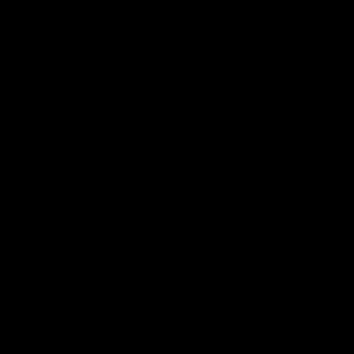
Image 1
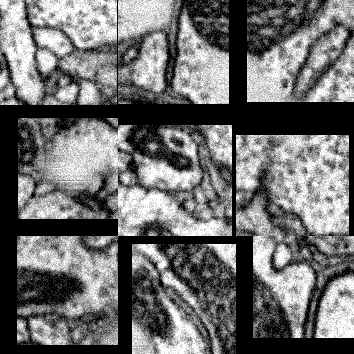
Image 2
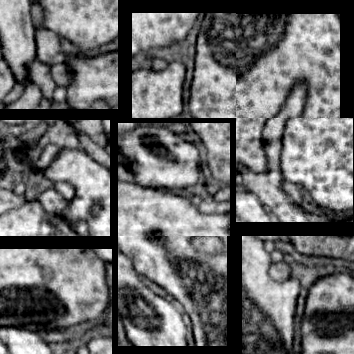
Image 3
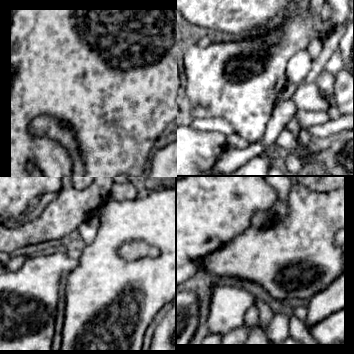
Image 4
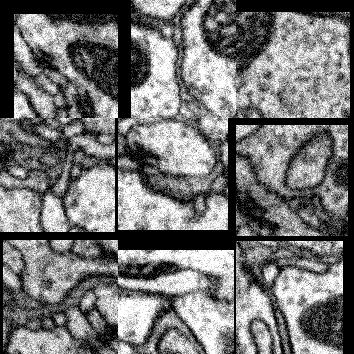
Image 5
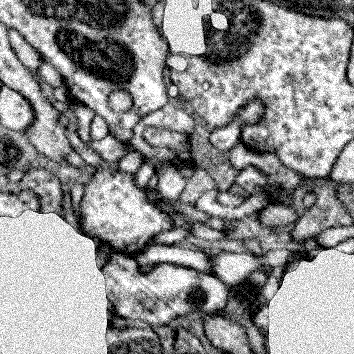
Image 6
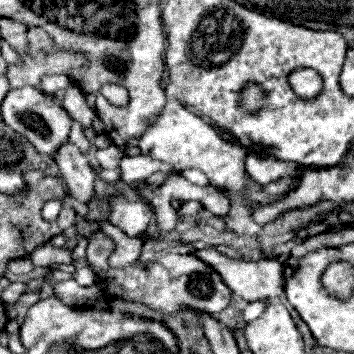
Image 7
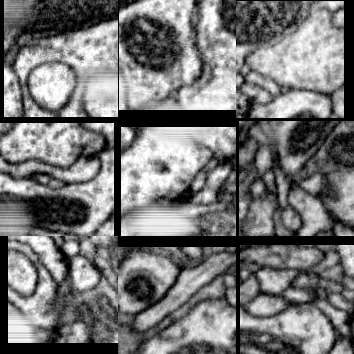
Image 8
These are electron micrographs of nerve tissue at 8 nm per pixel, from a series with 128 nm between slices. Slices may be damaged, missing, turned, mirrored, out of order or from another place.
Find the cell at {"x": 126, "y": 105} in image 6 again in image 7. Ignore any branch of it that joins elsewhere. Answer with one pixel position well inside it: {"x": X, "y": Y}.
{"x": 117, "y": 95}

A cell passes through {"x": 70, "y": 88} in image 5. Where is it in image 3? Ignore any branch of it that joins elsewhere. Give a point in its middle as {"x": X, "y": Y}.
{"x": 49, "y": 43}

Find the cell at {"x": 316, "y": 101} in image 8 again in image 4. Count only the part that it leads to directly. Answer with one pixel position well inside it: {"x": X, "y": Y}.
{"x": 348, "y": 95}

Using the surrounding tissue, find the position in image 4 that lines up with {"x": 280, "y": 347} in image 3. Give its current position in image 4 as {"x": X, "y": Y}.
{"x": 77, "y": 343}

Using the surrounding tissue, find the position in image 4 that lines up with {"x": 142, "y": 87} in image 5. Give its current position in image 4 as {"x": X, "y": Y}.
{"x": 221, "y": 85}

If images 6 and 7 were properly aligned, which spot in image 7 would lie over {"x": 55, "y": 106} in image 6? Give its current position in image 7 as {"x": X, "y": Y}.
{"x": 55, "y": 106}

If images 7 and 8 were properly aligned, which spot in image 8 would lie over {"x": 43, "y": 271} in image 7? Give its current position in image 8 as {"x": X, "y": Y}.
{"x": 313, "y": 280}

